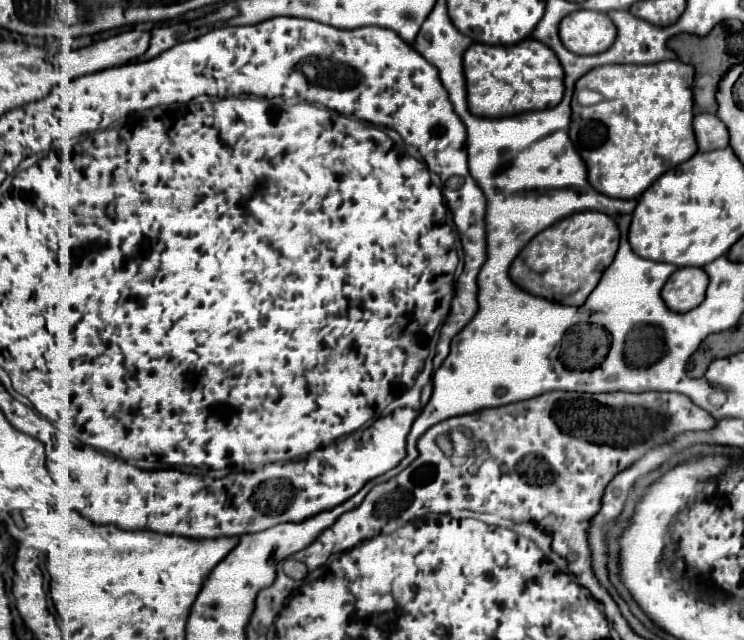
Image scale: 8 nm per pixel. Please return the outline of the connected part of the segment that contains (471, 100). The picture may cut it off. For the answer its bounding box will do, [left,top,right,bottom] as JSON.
[464,39,564,117]

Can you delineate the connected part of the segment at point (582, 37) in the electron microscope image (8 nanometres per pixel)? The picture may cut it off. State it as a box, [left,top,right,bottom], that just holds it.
[560,11,616,55]

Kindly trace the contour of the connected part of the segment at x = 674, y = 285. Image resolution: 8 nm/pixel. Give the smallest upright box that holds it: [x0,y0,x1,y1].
[662,269,708,313]

